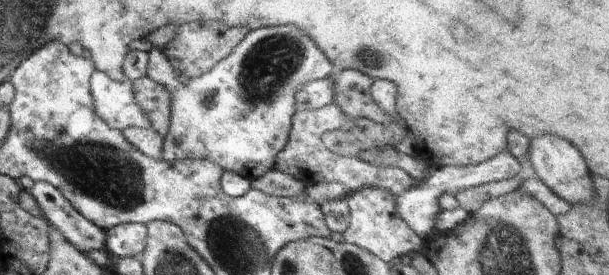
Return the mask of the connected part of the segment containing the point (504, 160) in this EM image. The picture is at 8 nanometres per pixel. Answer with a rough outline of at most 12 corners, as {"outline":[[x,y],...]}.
{"outline":[[504,151],[482,164],[432,167],[396,195],[402,221],[418,237],[433,233],[438,199],[519,176]]}

